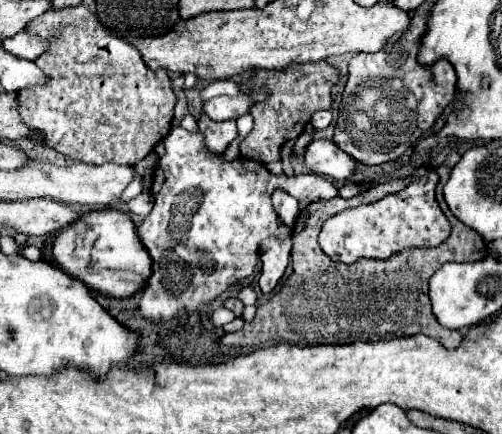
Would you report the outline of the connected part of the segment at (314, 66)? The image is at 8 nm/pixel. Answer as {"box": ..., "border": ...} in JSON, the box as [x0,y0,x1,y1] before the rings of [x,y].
{"box":[240,63,340,163],"border":[[[296,63],[290,65],[290,71],[264,71],[256,69],[250,77],[252,89],[266,91],[266,99],[254,103],[250,115],[254,117],[254,129],[250,137],[240,143],[240,153],[244,159],[258,163],[280,161],[280,147],[302,135],[304,125],[310,121],[312,113],[318,109],[330,109],[332,105],[332,87],[340,81],[340,73],[330,63]]]}

